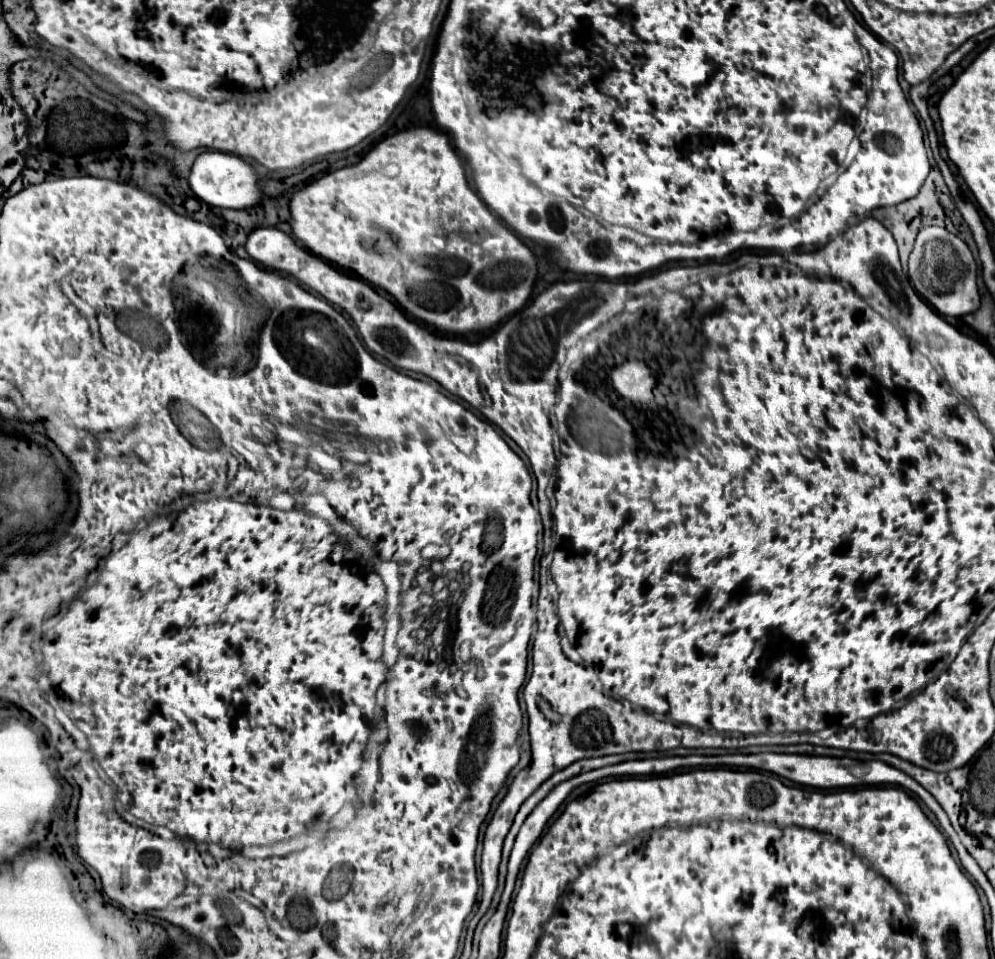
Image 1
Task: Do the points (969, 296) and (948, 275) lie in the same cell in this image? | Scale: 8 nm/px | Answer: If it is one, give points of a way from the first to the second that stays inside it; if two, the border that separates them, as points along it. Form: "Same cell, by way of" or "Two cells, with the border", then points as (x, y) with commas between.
Same cell, by way of (959, 286)

